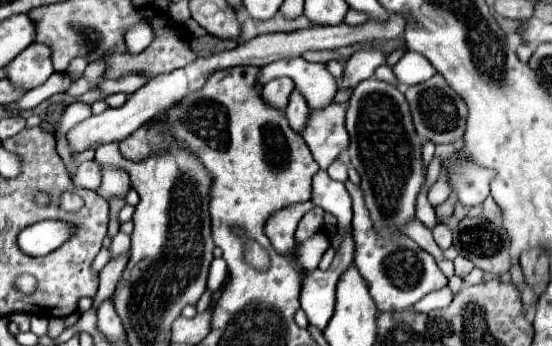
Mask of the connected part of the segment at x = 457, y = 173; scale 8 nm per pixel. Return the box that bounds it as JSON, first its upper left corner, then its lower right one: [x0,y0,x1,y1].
[448,159,494,205]

